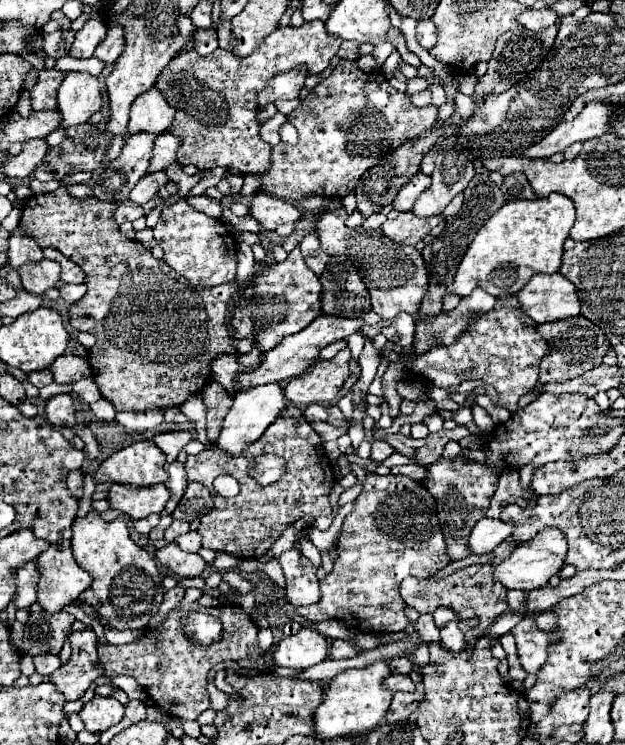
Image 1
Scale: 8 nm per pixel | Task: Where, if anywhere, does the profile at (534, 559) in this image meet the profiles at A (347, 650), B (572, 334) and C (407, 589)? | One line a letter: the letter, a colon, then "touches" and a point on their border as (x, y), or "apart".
A: apart
B: apart
C: touches (498, 565)

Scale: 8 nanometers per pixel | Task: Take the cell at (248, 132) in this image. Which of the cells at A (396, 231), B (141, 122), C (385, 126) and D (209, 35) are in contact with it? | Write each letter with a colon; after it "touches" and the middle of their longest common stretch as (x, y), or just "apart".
A: apart
B: touches (165, 97)
C: touches (269, 161)
D: touches (205, 54)

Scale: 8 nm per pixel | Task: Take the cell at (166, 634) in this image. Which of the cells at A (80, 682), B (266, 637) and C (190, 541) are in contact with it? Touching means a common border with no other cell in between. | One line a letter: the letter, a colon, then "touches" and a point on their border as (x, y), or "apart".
A: touches (98, 658)
B: touches (257, 639)
C: apart

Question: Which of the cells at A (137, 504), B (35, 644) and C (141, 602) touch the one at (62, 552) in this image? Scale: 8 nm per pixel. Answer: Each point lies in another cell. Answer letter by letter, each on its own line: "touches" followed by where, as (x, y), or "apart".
A: apart
B: touches (51, 613)
C: touches (82, 568)

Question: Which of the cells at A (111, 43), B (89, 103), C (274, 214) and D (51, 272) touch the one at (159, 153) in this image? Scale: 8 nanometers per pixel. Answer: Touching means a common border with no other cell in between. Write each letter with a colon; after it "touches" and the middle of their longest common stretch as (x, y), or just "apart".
A: apart
B: apart
C: apart
D: apart

